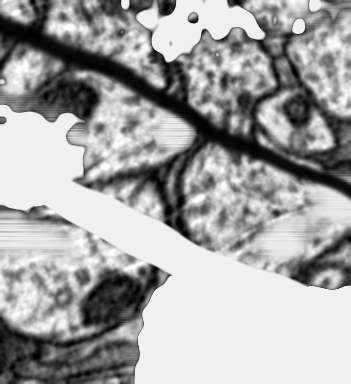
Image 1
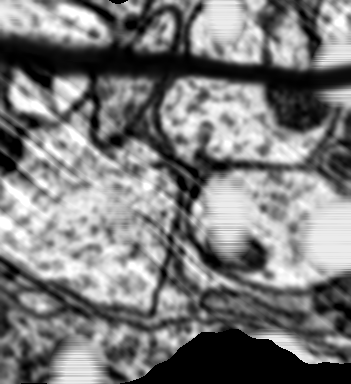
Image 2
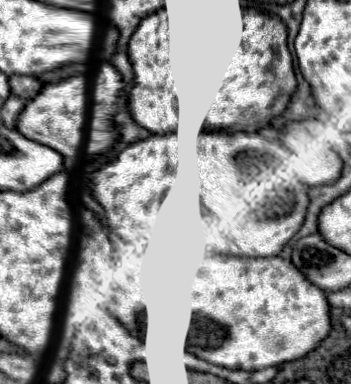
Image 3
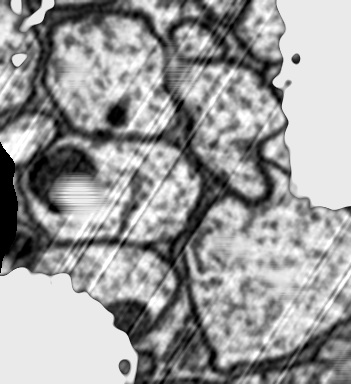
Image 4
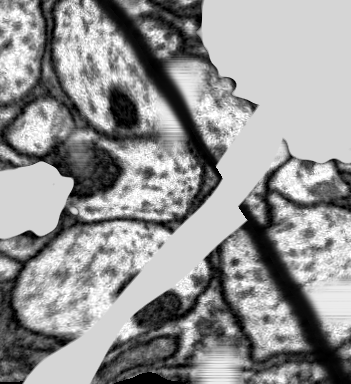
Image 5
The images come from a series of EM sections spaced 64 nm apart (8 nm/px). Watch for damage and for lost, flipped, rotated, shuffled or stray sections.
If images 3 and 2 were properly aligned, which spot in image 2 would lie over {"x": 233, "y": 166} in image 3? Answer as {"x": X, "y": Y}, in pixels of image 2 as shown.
{"x": 260, "y": 92}

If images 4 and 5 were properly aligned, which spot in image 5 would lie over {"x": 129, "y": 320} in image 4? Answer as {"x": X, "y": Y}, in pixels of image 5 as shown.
{"x": 155, "y": 307}

